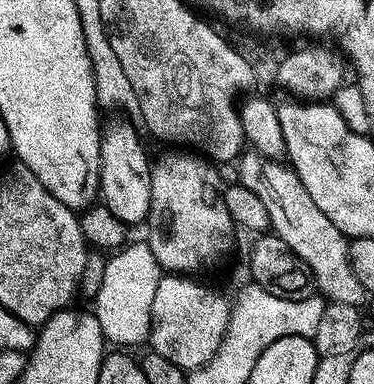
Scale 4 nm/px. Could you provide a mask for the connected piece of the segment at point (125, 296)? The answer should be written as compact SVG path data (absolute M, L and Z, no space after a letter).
M132 241L124 249L120 249L114 255L115 259L107 262L104 284L101 292L93 300L93 313L97 320L101 320L101 332L108 343L115 348L127 348L123 346L139 346L148 341L151 336L151 317L153 316L153 300L157 297L157 288L161 288L161 280L165 271L157 264L157 256L153 256L150 245L146 241Z

